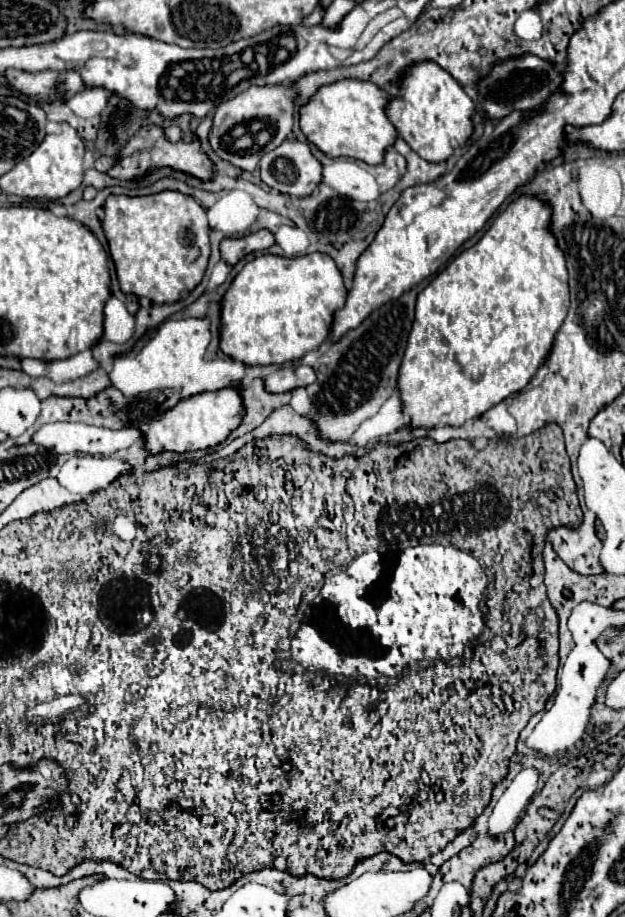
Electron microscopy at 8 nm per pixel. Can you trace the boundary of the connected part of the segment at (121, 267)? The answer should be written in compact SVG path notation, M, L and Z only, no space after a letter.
M170 190L136 198L110 196L104 204L104 212L106 216L102 220L102 228L110 244L110 254L116 264L122 292L150 298L156 304L174 304L200 284L210 258L210 226L206 210L192 196Z

